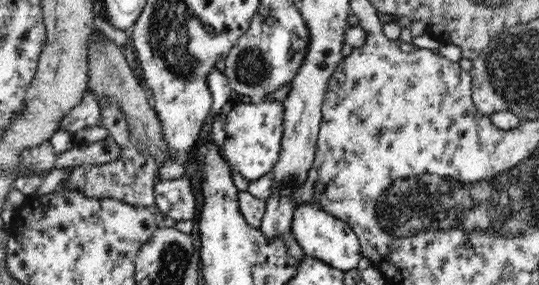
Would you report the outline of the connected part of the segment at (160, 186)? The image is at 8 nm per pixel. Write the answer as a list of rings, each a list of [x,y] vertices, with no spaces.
[[[181,177],[177,180],[155,181],[155,203],[158,210],[165,216],[176,221],[194,221],[197,206],[191,180]]]

